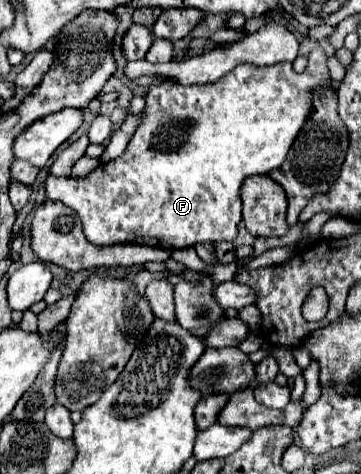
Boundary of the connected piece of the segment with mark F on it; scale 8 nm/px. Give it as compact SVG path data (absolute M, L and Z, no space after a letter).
M318 44L312 50L312 56L308 58L308 66L304 72L294 72L290 62L280 62L276 66L252 66L252 64L240 64L234 70L230 70L224 78L220 78L218 82L212 82L208 86L172 86L168 82L158 84L158 86L150 86L148 94L146 94L146 108L144 108L144 120L138 126L136 134L132 136L132 140L128 142L128 148L122 152L122 156L118 156L112 162L100 164L96 170L92 170L86 178L78 180L78 178L56 178L56 176L48 176L46 178L46 198L48 200L60 200L62 204L70 206L72 210L78 212L82 226L84 226L84 234L86 238L94 244L94 246L112 246L112 244L146 244L146 246L154 246L154 248L188 248L194 244L204 244L204 242L232 242L236 238L236 226L242 220L242 200L240 200L240 184L246 176L254 176L254 174L268 174L276 168L282 166L292 142L298 136L298 130L302 130L304 122L308 120L308 114L312 110L312 102L314 102L314 90L318 90L320 86L328 86L332 84L328 66L326 66L326 52L324 48Z

